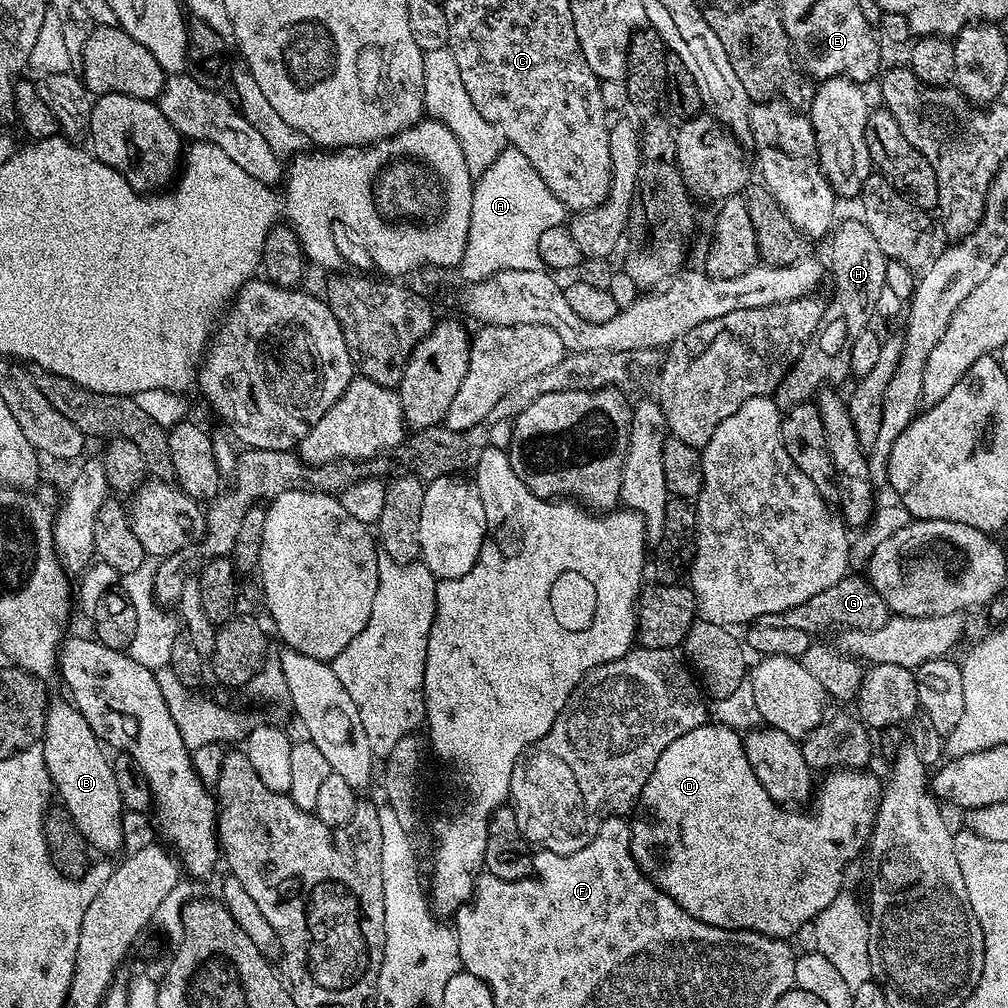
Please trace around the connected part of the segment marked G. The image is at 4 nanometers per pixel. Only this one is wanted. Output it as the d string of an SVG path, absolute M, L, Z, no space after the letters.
M849 574L829 589L802 602L802 605L778 615L765 616L762 622L776 627L798 628L811 636L817 636L830 630L838 632L846 628L878 630L879 627L886 626L891 615L885 600L874 590L867 577Z

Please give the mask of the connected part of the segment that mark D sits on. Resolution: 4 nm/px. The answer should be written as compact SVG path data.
M709 722L682 734L682 738L674 738L666 750L662 750L662 758L654 766L646 786L642 790L638 807L635 809L636 817L631 817L632 826L632 856L636 859L637 866L645 872L662 891L674 898L686 914L706 922L710 926L719 928L745 928L747 932L757 932L766 936L772 936L776 940L788 940L795 937L796 932L802 926L813 923L820 911L826 910L838 897L840 891L845 887L844 871L848 868L848 863L859 854L864 848L866 841L872 835L872 823L876 820L876 806L882 791L882 780L876 776L871 776L871 771L860 770L855 773L856 780L832 780L829 784L819 785L815 793L816 813L807 816L804 810L789 810L787 807L776 804L770 794L758 782L750 762L746 758L746 750L741 733L735 728L729 728L724 724Z

